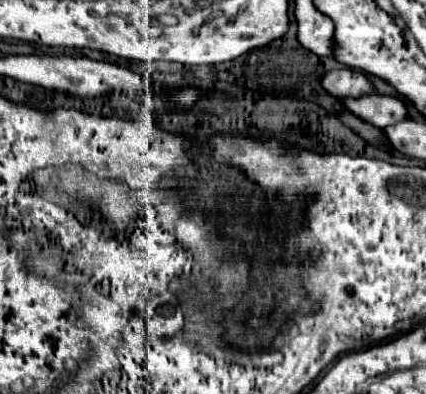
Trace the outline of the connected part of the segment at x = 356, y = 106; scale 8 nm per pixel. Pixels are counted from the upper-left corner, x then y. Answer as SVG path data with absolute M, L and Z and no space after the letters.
M364 95L356 99L342 99L346 109L358 115L360 119L376 125L376 127L388 127L400 121L410 119L408 105L400 97L388 97L388 95Z

